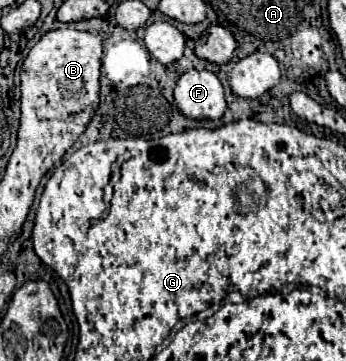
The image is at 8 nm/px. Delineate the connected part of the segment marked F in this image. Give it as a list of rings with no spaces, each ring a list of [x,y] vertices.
[[[192,68],[184,72],[174,88],[174,100],[184,116],[196,120],[218,120],[226,110],[222,82],[210,70]]]

